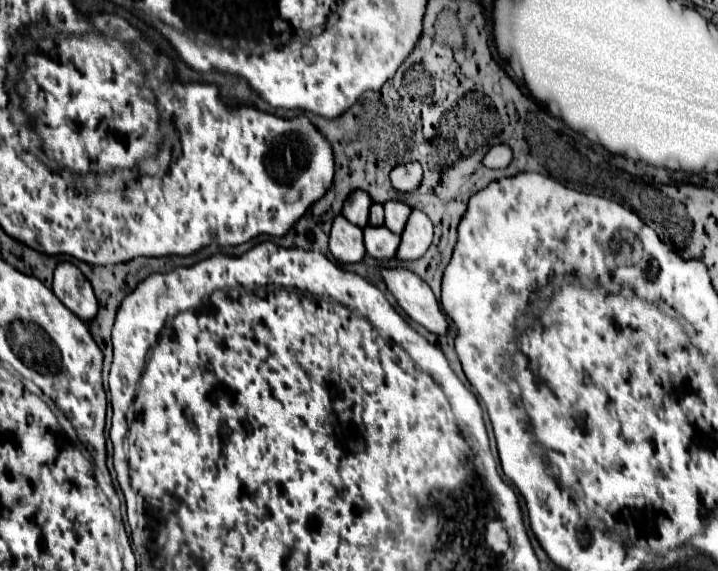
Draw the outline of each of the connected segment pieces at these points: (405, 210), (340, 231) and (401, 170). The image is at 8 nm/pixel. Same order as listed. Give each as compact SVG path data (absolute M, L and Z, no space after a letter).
M386 201L386 203L384 203L384 211L386 211L386 221L384 221L384 225L386 225L392 233L400 235L400 233L404 231L404 227L406 227L406 221L408 221L412 209L410 209L406 203L402 203L402 201Z
M342 215L334 219L330 233L330 253L338 263L358 263L364 257L362 229L350 225Z
M414 161L414 163L400 165L400 167L392 169L390 181L392 181L392 185L394 185L396 191L400 191L400 193L410 193L410 191L414 191L414 189L420 187L422 167L420 167L416 161Z

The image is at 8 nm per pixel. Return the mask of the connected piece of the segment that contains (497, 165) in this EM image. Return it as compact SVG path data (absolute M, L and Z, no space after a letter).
M496 145L494 149L490 149L484 159L482 159L482 165L488 167L488 169L504 169L508 167L512 159L512 151L508 145Z

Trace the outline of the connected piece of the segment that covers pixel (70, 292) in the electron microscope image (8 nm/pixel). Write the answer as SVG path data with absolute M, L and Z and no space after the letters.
M60 263L54 271L54 295L82 321L92 321L98 313L90 281L72 263Z

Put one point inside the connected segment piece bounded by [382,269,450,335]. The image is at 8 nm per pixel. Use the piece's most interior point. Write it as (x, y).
(413, 295)

